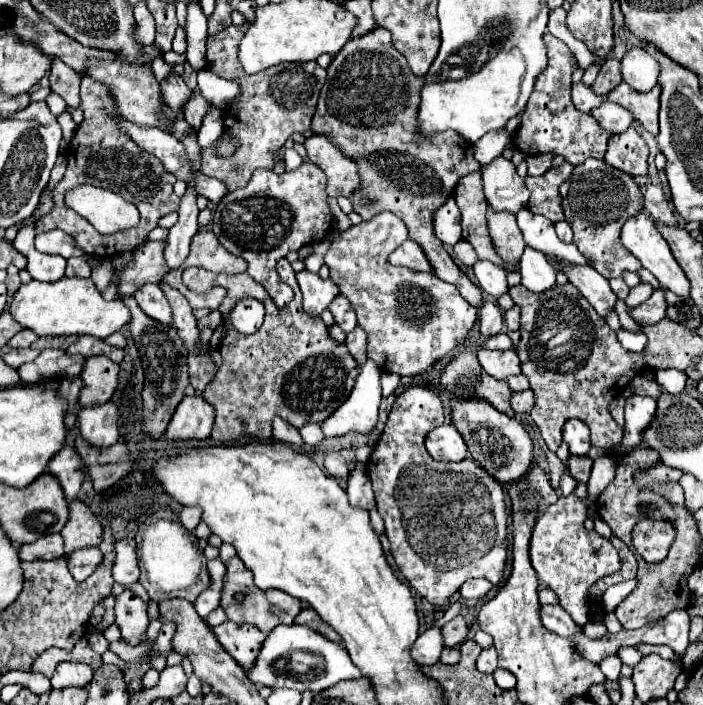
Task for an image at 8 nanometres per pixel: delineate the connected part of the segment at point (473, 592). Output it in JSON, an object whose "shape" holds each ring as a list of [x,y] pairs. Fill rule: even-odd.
{"shape":[[[468,580],[468,582],[460,588],[460,596],[462,596],[464,600],[484,598],[490,588],[492,588],[492,584],[488,584],[486,580]]]}

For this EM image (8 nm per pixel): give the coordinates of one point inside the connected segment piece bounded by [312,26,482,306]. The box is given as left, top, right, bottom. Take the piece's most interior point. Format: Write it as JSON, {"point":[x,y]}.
{"point":[368,105]}

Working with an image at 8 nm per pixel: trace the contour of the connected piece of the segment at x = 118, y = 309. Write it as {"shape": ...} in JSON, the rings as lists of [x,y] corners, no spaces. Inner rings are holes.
{"shape":[[[62,278],[60,282],[28,282],[22,284],[12,298],[10,304],[12,318],[28,328],[34,330],[38,336],[70,336],[70,334],[90,334],[96,338],[106,338],[126,326],[130,320],[130,310],[120,300],[104,300],[102,294],[96,290],[90,278]]]}

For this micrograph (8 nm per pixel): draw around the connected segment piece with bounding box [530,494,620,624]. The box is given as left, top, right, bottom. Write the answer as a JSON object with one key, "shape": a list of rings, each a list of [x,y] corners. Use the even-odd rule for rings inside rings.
{"shape":[[[560,496],[558,502],[540,514],[530,540],[530,560],[538,578],[558,598],[560,606],[574,618],[574,622],[588,622],[588,590],[598,578],[612,574],[620,568],[620,558],[610,540],[598,536],[594,530],[584,528],[586,502],[570,496]]]}

